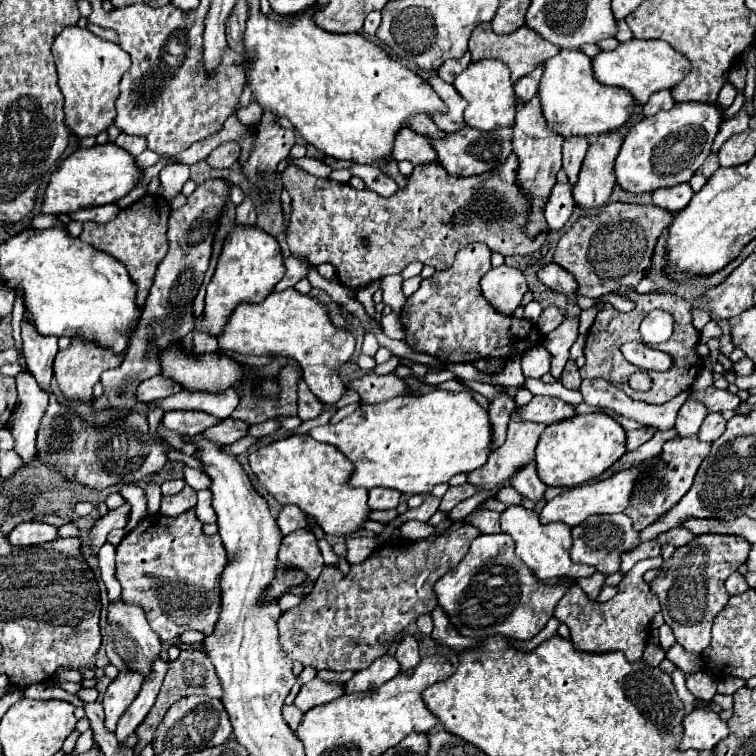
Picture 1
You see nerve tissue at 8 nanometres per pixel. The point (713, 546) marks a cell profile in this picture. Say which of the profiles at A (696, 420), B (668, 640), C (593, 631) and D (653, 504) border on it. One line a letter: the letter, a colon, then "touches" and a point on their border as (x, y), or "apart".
A: apart
B: touches (672, 631)
C: touches (656, 596)
D: apart

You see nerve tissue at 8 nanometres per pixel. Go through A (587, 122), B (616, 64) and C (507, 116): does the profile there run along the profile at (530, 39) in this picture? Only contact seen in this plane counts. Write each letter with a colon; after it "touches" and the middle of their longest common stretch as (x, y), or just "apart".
A: touches (551, 56)
B: apart
C: touches (498, 60)

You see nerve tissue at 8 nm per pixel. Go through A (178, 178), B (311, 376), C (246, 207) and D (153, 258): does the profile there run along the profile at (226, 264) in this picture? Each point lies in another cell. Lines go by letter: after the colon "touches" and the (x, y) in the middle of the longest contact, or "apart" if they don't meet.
A: apart
B: touches (237, 305)
C: touches (244, 224)
D: apart

